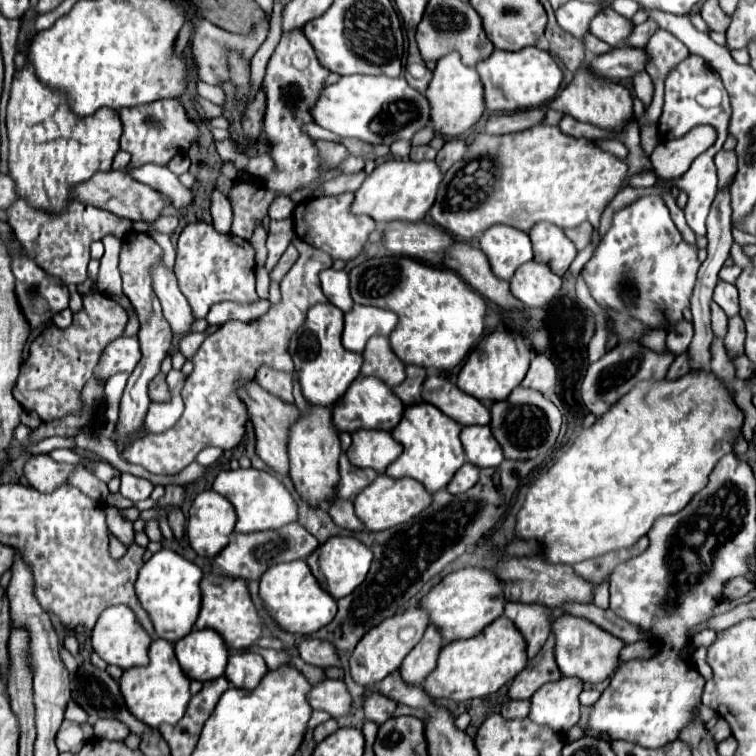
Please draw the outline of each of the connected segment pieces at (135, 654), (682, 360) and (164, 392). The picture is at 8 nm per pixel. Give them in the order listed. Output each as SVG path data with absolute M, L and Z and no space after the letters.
M113 605L113 607L105 609L103 615L99 617L97 625L93 627L93 635L91 635L91 645L99 653L99 657L103 661L107 661L109 665L117 665L123 669L147 665L149 663L149 657L147 657L149 643L151 643L151 637L141 627L141 623L137 621L137 617L129 605Z
M687 353L675 357L675 361L671 363L671 367L669 367L665 379L667 379L667 381L671 381L671 379L681 379L685 373L689 373L689 359L687 359Z
M159 373L155 377L155 383L151 383L149 395L151 395L151 401L169 401L169 387L165 383L165 375L163 373Z

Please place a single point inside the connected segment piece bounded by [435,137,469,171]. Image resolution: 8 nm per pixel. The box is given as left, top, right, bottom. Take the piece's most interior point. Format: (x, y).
(454, 149)

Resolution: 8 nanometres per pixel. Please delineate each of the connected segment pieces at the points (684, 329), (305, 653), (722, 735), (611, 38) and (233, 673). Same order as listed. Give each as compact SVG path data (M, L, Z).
M681 321L667 333L666 347L673 354L678 355L687 349L693 335L693 325L687 321Z
M305 639L297 647L301 659L305 663L317 665L317 667L329 667L329 665L339 665L339 657L335 655L335 647L323 639Z
M719 719L719 721L717 721L717 725L715 725L709 733L711 733L711 737L713 737L713 739L717 739L717 743L721 743L723 739L727 739L727 737L731 735L731 729L729 729L729 725L727 725L727 721L725 721L725 719Z
M611 7L597 13L593 21L589 23L589 31L599 37L601 41L609 43L611 47L617 47L623 43L623 39L631 33L633 23L629 19L623 19L619 13L615 13Z
M245 651L245 653L235 653L229 657L225 677L241 689L255 689L261 679L267 673L267 665L261 655Z

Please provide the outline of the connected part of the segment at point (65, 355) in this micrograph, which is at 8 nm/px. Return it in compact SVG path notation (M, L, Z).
M101 293L85 295L83 309L73 315L73 323L67 329L51 325L31 343L29 357L23 363L15 385L15 399L21 403L21 407L37 413L41 421L61 419L63 415L81 411L79 393L91 379L91 371L99 361L101 349L123 335L127 319L129 317L123 307L111 297Z

